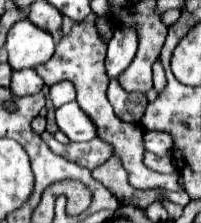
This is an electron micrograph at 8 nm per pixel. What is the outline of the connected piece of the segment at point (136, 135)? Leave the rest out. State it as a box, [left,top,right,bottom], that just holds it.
[35,20,183,190]

